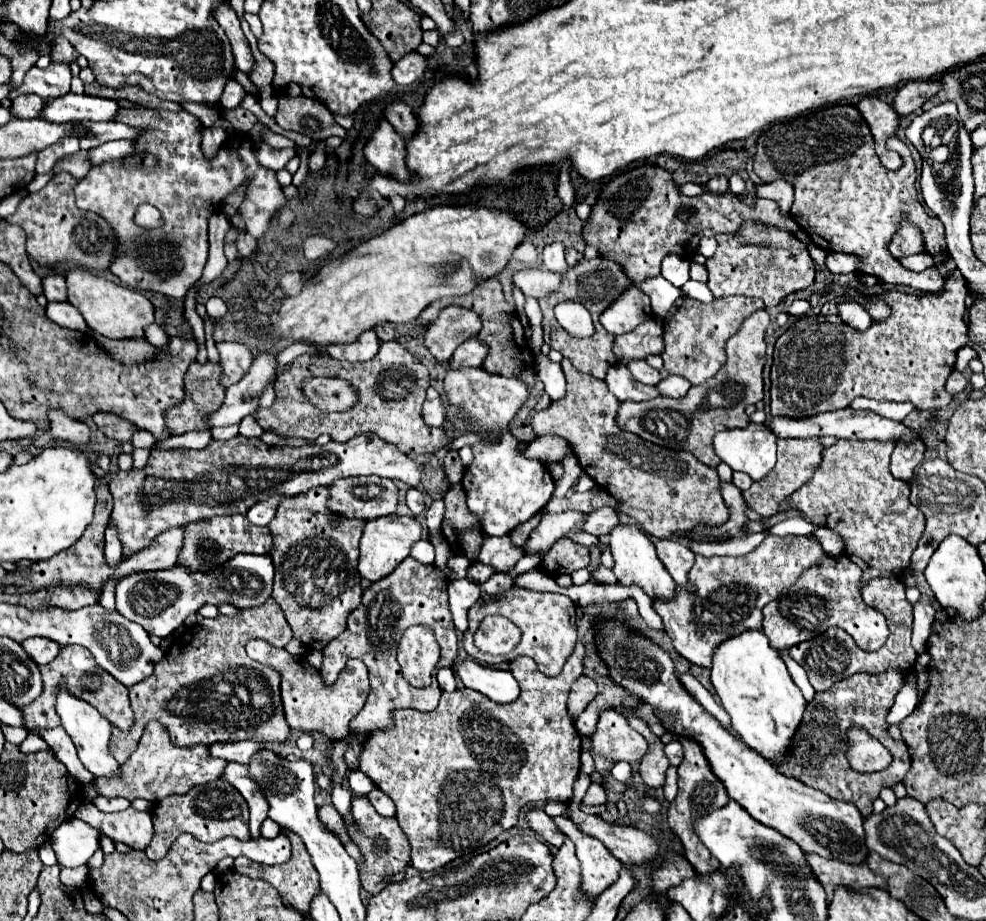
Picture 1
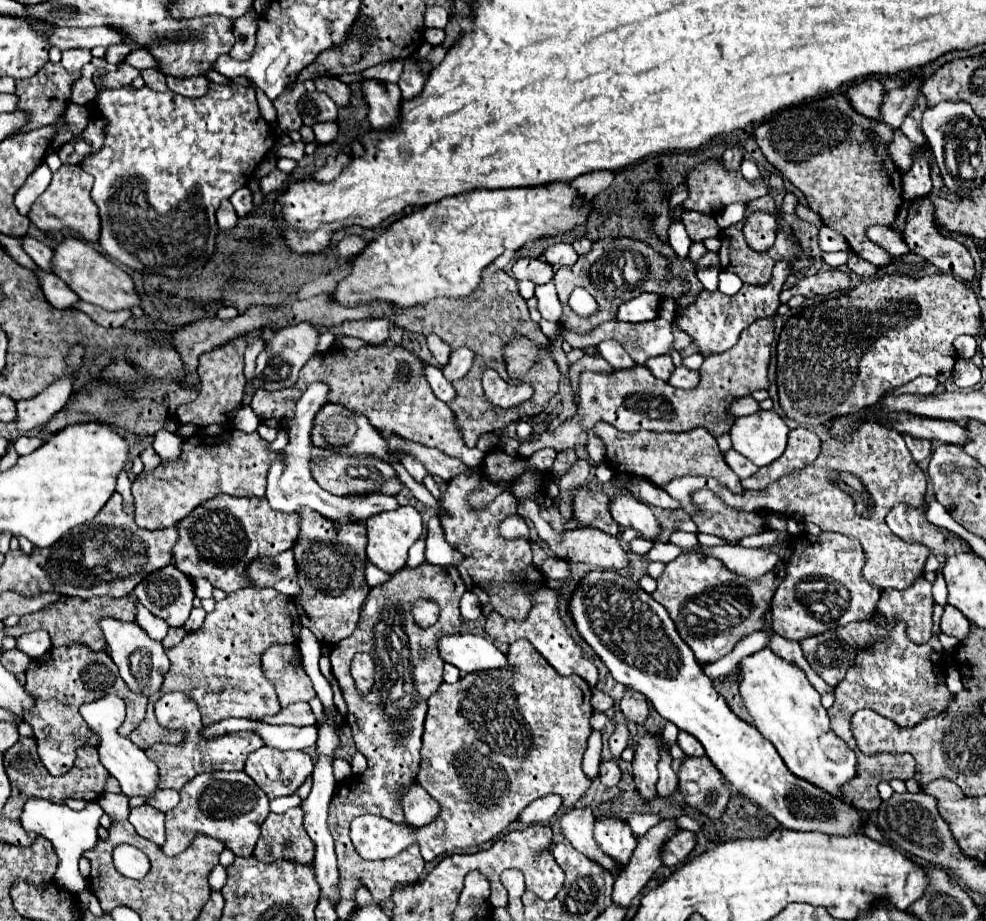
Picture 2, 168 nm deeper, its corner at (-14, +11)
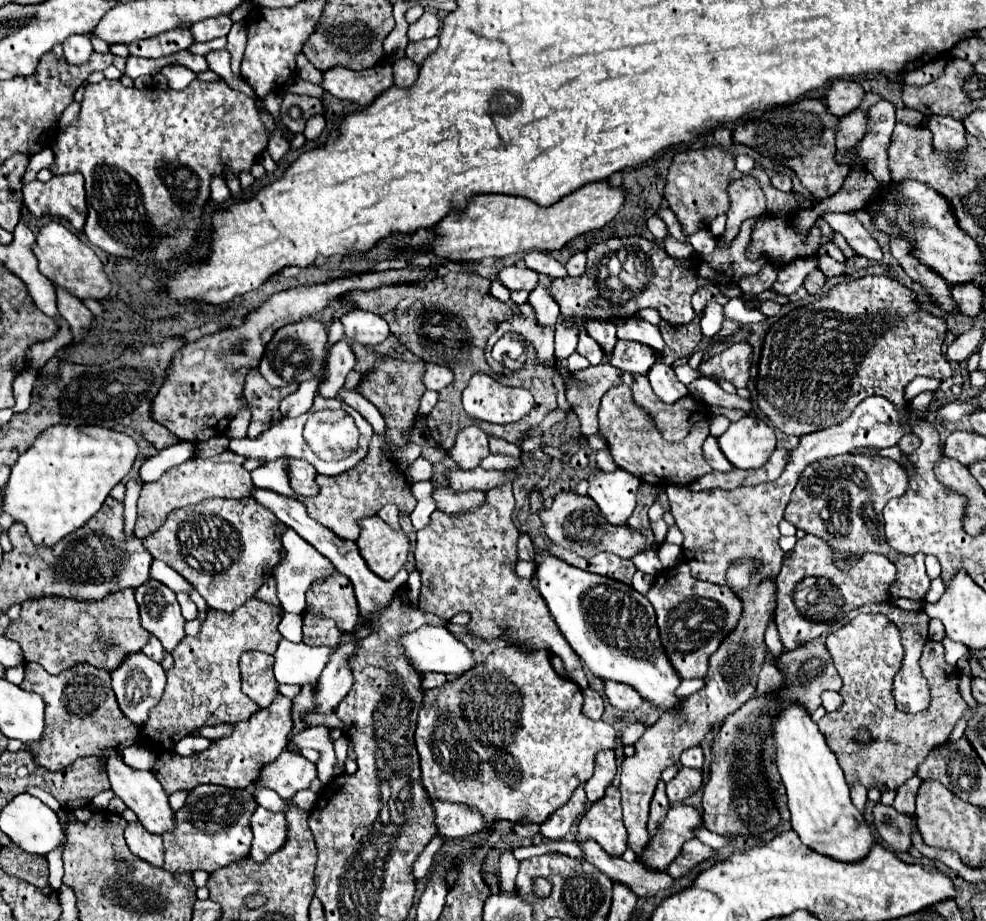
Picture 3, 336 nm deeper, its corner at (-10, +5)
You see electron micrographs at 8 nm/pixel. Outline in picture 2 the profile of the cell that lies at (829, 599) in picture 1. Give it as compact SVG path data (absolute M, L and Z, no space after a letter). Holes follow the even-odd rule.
M822 532L820 536L800 534L798 546L786 566L788 574L772 598L772 630L786 640L802 640L862 620L876 620L880 628L886 628L886 618L876 614L880 590L864 582L862 566L864 552L854 538L834 532Z

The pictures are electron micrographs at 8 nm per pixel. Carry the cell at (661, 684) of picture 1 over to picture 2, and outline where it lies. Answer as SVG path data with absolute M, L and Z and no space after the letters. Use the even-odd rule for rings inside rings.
M610 570L590 572L572 596L570 612L578 632L606 664L612 678L644 694L664 720L696 736L724 778L744 798L774 816L780 826L798 832L816 830L830 836L852 836L864 830L864 810L792 774L772 742L768 742L756 726L730 710L724 696L716 692L712 680L676 632L666 608L630 578Z

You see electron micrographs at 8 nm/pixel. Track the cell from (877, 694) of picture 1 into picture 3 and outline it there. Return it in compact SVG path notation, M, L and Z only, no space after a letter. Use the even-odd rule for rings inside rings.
M858 614L848 624L828 634L826 650L844 682L840 690L844 704L838 712L826 714L818 722L818 728L824 734L828 748L836 754L848 784L860 782L866 788L896 790L918 772L918 766L932 748L946 744L956 722L968 710L968 704L958 690L958 670L944 660L942 644L928 640L924 644L922 672L928 680L932 702L920 714L906 714L896 708L892 698L892 678L900 670L904 654L902 640L898 628L886 616ZM860 728L870 734L868 744L856 742Z

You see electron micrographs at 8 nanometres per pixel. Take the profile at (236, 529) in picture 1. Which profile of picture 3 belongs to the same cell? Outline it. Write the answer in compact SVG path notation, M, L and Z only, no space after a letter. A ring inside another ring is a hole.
M212 498L170 512L162 528L144 538L142 544L154 558L184 576L206 600L208 608L234 612L272 576L274 566L280 562L280 538L286 528L252 498Z

